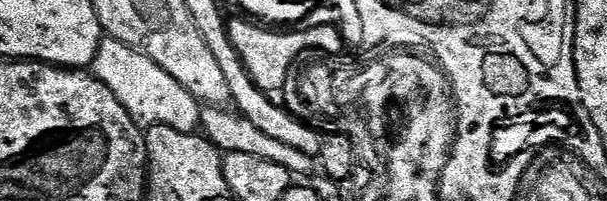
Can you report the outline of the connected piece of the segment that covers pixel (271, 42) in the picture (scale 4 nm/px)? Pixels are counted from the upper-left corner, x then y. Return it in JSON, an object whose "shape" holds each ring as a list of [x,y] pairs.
{"shape":[[[231,18],[227,22],[228,36],[234,45],[239,59],[243,61],[248,75],[254,81],[257,88],[265,93],[281,92],[285,85],[286,74],[289,73],[290,65],[294,57],[301,55],[304,51],[318,50],[329,52],[331,55],[339,55],[343,52],[343,36],[332,24],[316,25],[304,31],[290,33],[291,31],[277,31],[265,26],[247,21],[248,23]]]}

